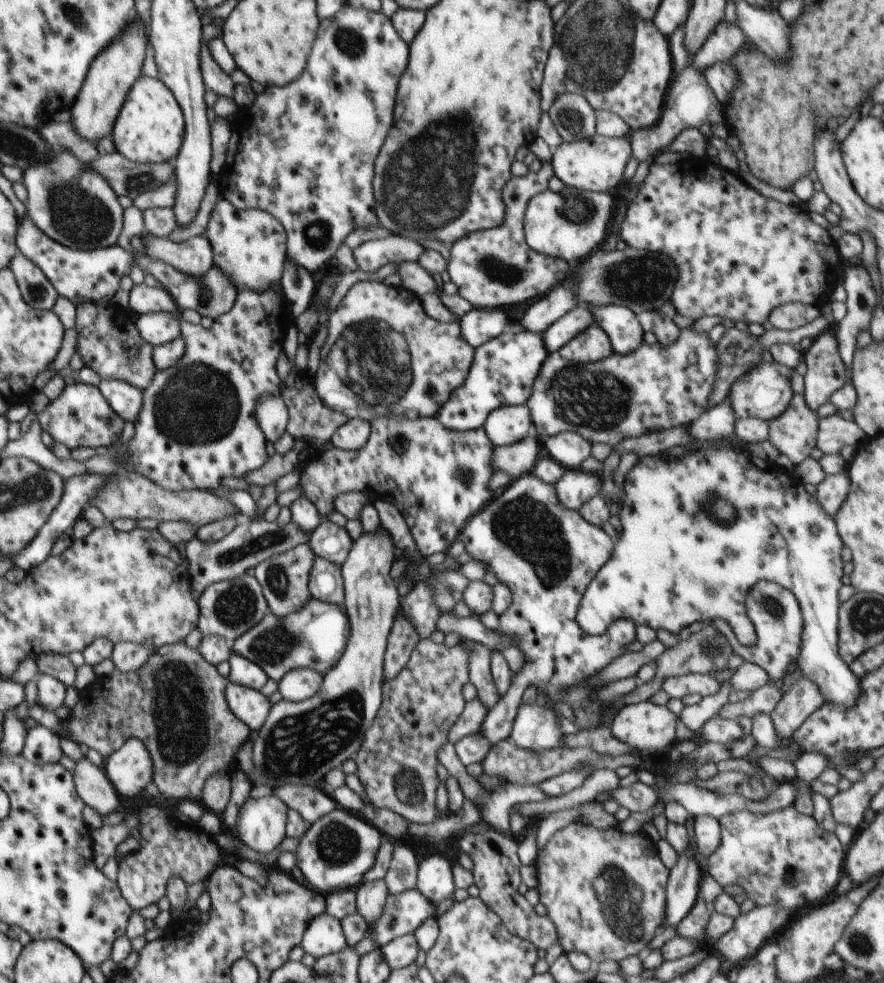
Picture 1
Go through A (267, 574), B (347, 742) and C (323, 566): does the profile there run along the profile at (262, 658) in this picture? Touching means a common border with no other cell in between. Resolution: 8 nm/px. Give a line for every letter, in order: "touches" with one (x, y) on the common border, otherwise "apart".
A: touches (289, 613)
B: touches (346, 640)
C: touches (327, 602)

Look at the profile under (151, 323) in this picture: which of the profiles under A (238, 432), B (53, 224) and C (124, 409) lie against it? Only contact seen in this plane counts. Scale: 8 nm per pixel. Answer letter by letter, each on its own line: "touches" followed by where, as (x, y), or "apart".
A: touches (166, 311)
B: apart
C: apart

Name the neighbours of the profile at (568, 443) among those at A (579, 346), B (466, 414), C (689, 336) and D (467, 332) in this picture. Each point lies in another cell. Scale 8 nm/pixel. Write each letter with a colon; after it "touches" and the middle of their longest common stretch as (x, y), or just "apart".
A: apart
B: apart
C: touches (569, 431)
D: apart

